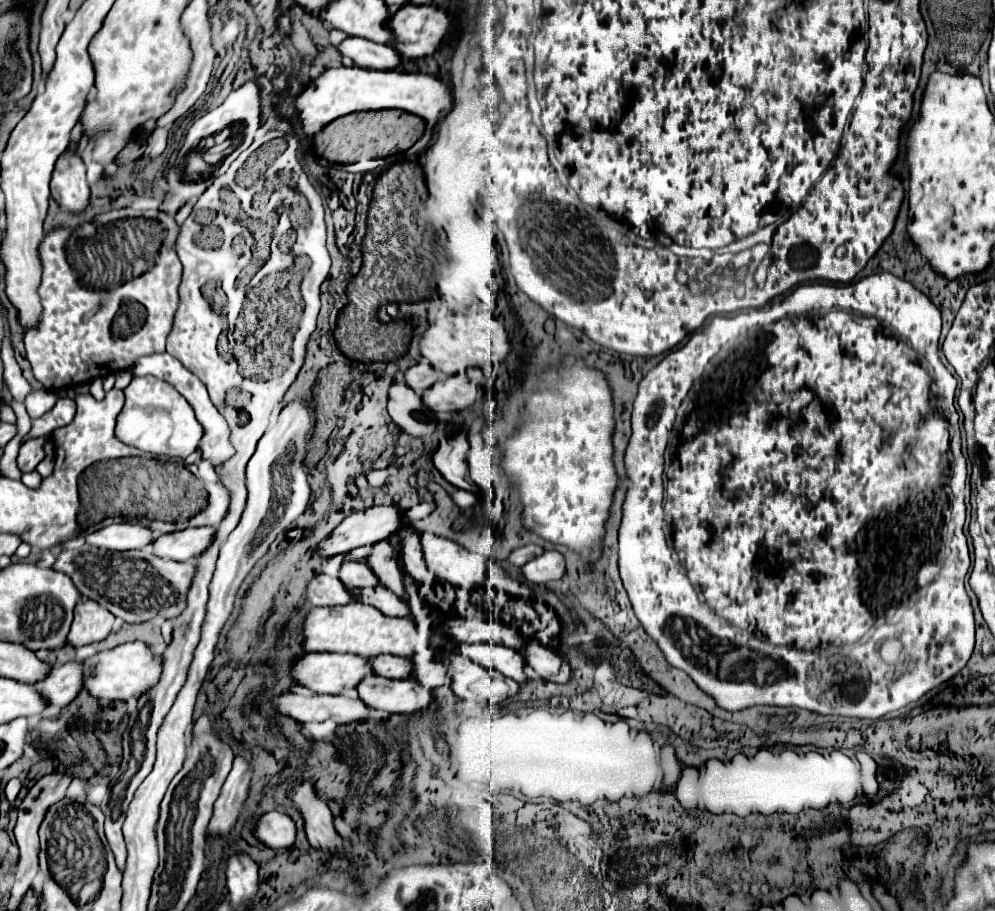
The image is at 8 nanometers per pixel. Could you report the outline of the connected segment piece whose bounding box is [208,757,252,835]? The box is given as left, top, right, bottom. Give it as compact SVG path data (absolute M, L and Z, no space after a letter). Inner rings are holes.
M236 757L234 767L222 785L220 797L214 803L214 817L208 825L210 835L224 835L232 829L234 821L238 819L242 805L248 799L248 787L250 787L250 777L252 777L252 767L246 763L246 759Z

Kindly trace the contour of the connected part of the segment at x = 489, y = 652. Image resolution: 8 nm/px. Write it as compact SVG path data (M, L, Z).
M478 643L466 647L466 657L472 659L474 663L494 669L496 673L502 673L504 677L510 677L518 683L528 681L524 673L524 659L516 649L502 647L502 645L488 645L488 643Z

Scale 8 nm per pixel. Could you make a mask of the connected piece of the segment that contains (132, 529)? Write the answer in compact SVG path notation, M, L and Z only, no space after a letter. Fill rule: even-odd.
M112 523L86 535L84 541L108 551L130 551L146 549L154 541L154 535L138 523Z

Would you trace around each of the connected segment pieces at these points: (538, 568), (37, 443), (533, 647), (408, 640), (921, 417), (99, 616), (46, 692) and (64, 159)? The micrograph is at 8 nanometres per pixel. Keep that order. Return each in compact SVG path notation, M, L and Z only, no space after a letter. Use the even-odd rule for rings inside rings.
M544 551L540 557L528 561L520 571L526 583L546 585L548 581L564 577L564 557L558 551Z
M40 437L40 439L30 439L30 441L26 441L26 443L20 447L18 467L20 467L22 473L34 471L36 465L44 459L44 449L42 449L44 443L46 443L46 439Z
M524 639L524 647L520 651L526 657L526 665L542 679L554 683L566 683L570 679L570 665L560 655L540 645L538 641Z
M352 601L344 607L310 607L302 623L302 649L308 653L330 651L330 653L354 653L360 657L374 657L382 653L410 657L416 653L420 635L410 619L386 617L370 605Z
M876 273L876 275L864 277L858 283L850 283L850 285L808 283L808 285L796 287L788 297L782 299L782 303L774 303L774 305L768 305L768 307L766 305L764 308L756 310L744 307L740 311L718 313L718 315L706 317L706 321L698 327L698 331L692 331L690 339L684 343L686 351L690 351L694 361L696 359L702 361L702 363L698 363L698 365L702 365L702 369L700 369L702 373L700 375L678 375L678 373L684 373L684 369L690 367L690 365L688 365L688 361L686 363L680 361L682 367L670 367L672 365L672 351L670 351L640 381L638 395L636 395L636 401L634 401L634 411L632 411L632 437L630 437L630 445L628 445L628 451L626 451L626 469L628 469L628 479L630 479L632 485L630 485L626 501L624 501L624 517L622 517L620 524L620 577L640 625L656 641L656 645L662 649L668 665L688 673L692 677L692 681L702 691L706 691L706 695L710 695L720 709L742 711L742 709L752 707L752 705L778 705L778 707L802 707L802 709L816 711L816 713L822 713L822 715L842 715L842 717L856 717L856 719L878 719L878 717L882 717L882 715L886 715L890 711L898 711L900 707L918 701L930 689L934 689L936 685L940 685L940 683L948 681L950 677L954 677L968 663L968 659L972 655L972 649L974 649L974 617L972 617L970 597L968 597L968 593L964 589L964 575L970 569L969 549L968 545L966 545L966 537L964 537L963 531L966 517L964 499L967 463L961 450L959 415L954 405L956 379L954 379L954 376L948 371L946 366L942 365L942 361L938 357L936 339L940 337L940 327L942 327L942 319L940 319L938 307L922 291L918 291L912 283L908 283L904 279L898 279L892 273ZM668 445L670 445L670 467L666 469L668 471L666 503L670 505L668 507L670 509L668 511L670 513L670 517L668 517L670 521L666 521L666 511L664 511L664 505L662 505L662 501L664 501L664 479L662 479L662 473L664 473L664 451L668 449ZM732 651L736 651L738 655L732 657Z
M84 599L74 609L74 623L68 633L68 641L74 647L82 647L94 641L108 637L114 623L114 615L108 609L102 609L96 601Z
M78 661L52 667L52 671L36 683L36 689L54 707L66 707L78 691L82 691L82 667Z
M70 145L56 161L50 189L56 203L68 211L84 211L90 203L90 187L86 181L86 163L76 155L78 145Z

